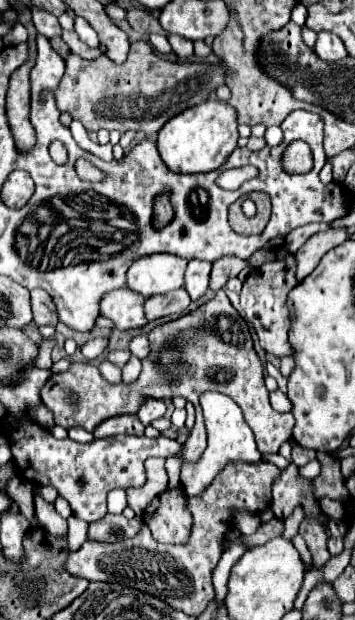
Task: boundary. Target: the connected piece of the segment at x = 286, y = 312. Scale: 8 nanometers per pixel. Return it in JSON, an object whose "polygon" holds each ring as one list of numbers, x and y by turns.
{"polygon":[[288,253,286,259,268,261,258,269,252,269,252,273,246,277,244,287,240,291,240,307,246,313,246,319,254,325,260,347,266,353,272,353,276,357,292,357,292,345,288,341,290,333,290,309,286,305,286,295,290,289,298,285,296,281,296,257,294,253]]}

